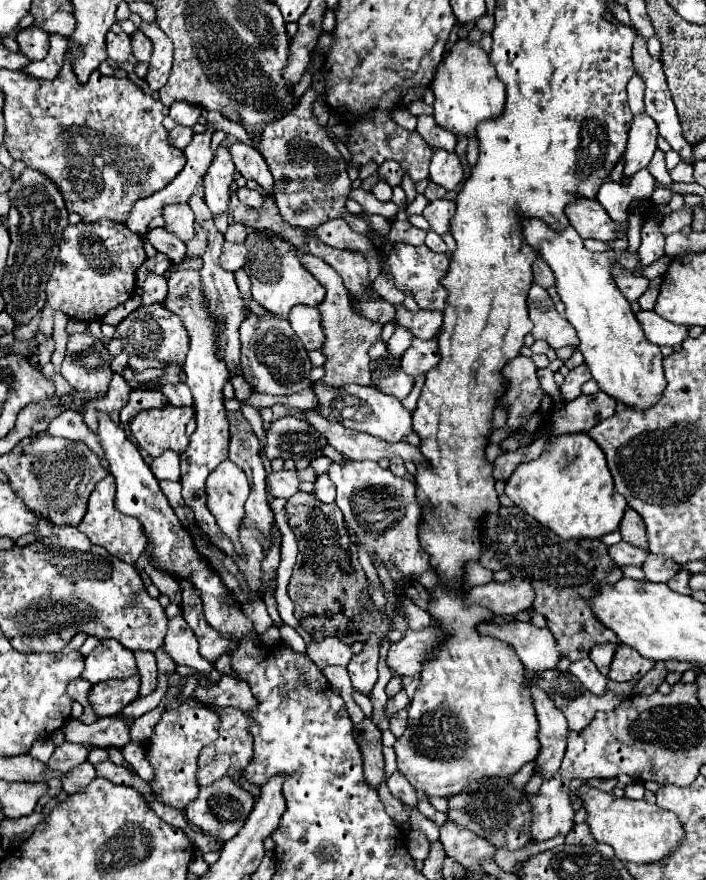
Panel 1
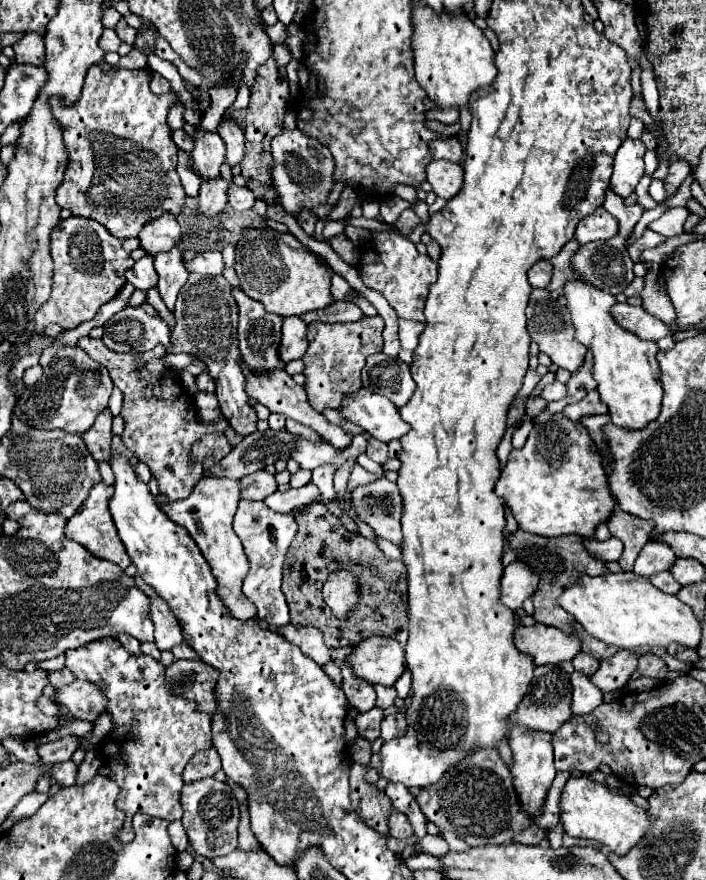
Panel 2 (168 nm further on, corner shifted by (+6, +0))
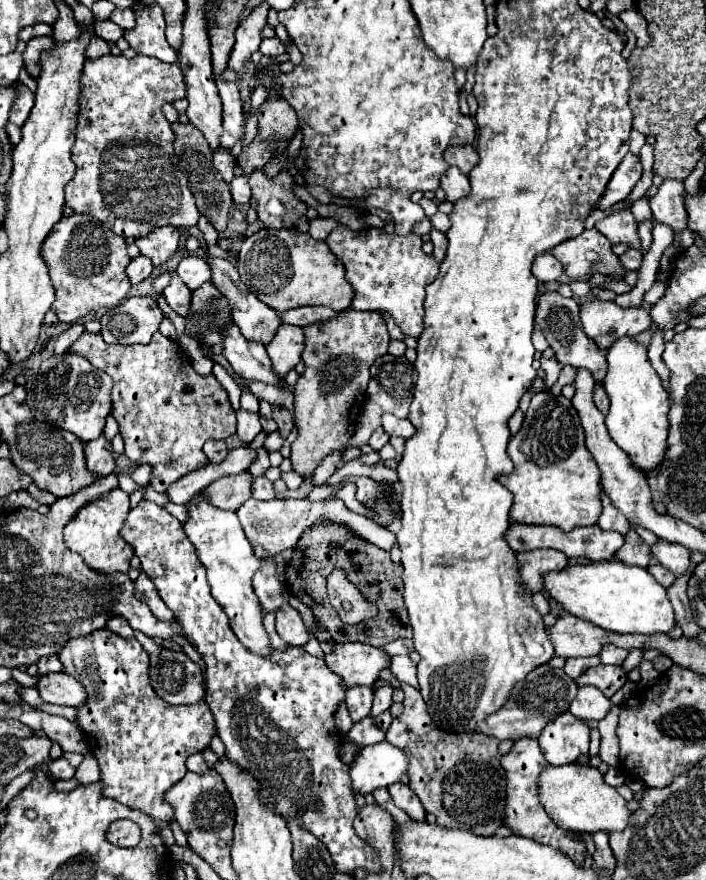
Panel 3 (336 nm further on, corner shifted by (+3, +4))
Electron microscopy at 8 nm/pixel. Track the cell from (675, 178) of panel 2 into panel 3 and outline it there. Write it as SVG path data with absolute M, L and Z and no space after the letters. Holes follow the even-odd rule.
M672 179L672 181L664 181L658 193L650 199L652 219L656 223L668 225L674 233L682 231L688 223L688 215L682 203L682 193L684 193L684 183Z

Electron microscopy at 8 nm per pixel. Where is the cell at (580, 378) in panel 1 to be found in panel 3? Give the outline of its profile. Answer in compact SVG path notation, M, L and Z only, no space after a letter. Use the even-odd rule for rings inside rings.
M592 299L580 305L580 321L583 331L602 349L610 347L614 339L624 335L636 337L652 325L650 315L642 307L622 309L612 301Z

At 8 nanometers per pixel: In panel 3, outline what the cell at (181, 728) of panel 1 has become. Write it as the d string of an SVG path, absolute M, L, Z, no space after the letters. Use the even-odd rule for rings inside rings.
M108 629L92 631L86 637L70 639L58 653L64 673L76 677L86 687L86 703L76 707L76 723L86 733L90 749L100 767L100 781L106 783L104 795L118 803L144 811L146 815L162 821L174 817L174 809L164 801L164 793L186 775L186 759L210 745L214 717L206 701L194 705L170 705L160 699L148 679L148 653L136 639L122 639Z

